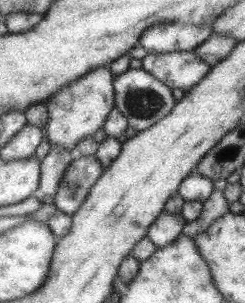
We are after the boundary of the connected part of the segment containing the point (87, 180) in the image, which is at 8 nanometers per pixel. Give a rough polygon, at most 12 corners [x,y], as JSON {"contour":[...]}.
{"contour":[[95,154],[66,167],[54,206],[76,213],[103,173]]}

